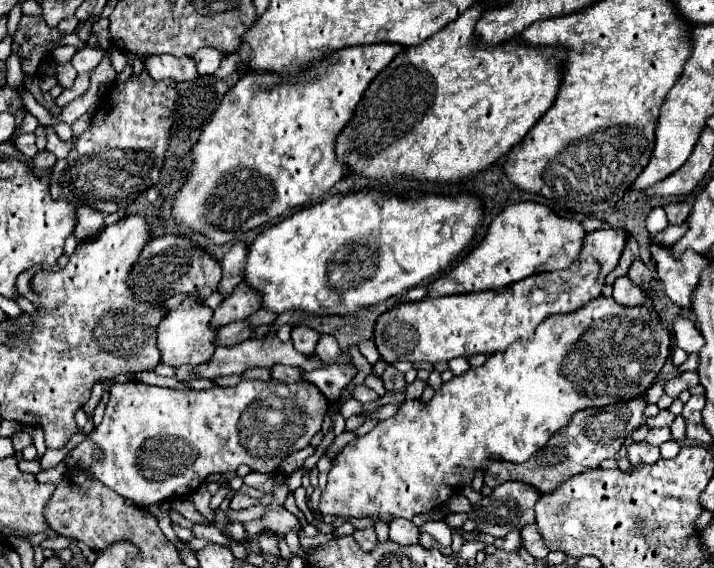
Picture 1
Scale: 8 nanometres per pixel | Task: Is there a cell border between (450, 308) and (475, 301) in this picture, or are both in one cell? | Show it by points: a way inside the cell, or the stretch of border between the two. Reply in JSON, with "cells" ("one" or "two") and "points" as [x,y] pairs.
{"cells":"one","points":[[453,302]]}

